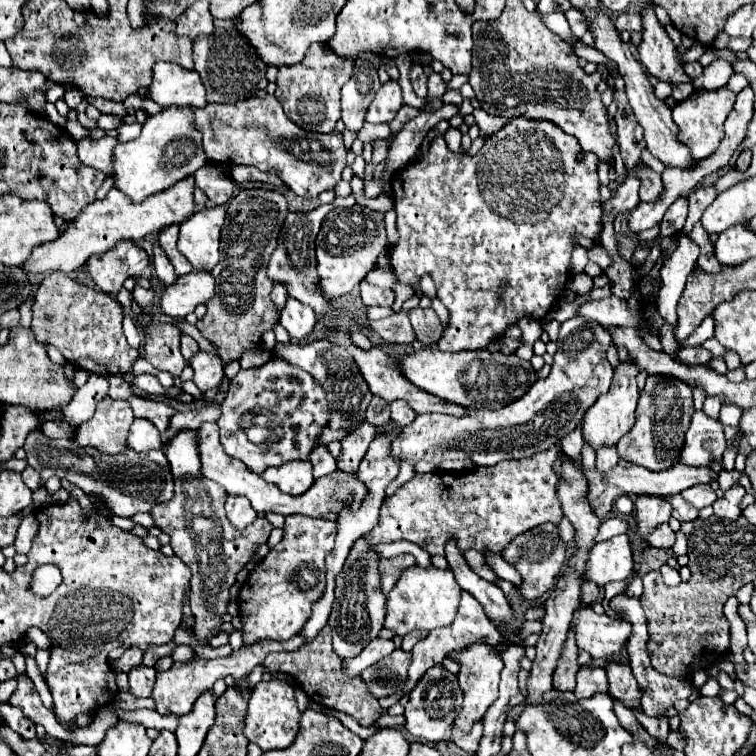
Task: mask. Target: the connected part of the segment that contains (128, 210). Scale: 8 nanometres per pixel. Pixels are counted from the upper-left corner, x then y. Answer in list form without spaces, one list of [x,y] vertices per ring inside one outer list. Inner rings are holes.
[[[192,177],[184,179],[182,183],[176,183],[174,187],[166,189],[158,195],[146,197],[142,203],[132,203],[130,197],[124,195],[120,189],[112,189],[104,201],[94,201],[94,203],[86,205],[84,211],[66,225],[66,229],[60,233],[58,239],[34,247],[30,259],[26,263],[22,263],[20,267],[28,275],[40,275],[40,273],[48,273],[48,271],[64,271],[64,273],[78,271],[78,269],[82,269],[82,265],[86,263],[86,259],[90,255],[108,251],[110,247],[114,247],[114,243],[118,243],[122,239],[138,241],[138,239],[146,237],[148,233],[154,233],[168,225],[186,221],[194,211],[192,191],[194,191]]]

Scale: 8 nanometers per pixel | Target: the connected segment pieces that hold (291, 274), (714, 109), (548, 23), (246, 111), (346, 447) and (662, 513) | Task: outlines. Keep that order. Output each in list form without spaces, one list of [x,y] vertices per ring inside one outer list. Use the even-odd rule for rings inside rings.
[[[352,194],[348,197],[337,196],[334,205],[322,205],[310,213],[288,213],[286,215],[286,221],[280,229],[280,235],[278,235],[278,245],[268,261],[268,267],[266,267],[266,275],[268,279],[272,279],[274,283],[282,283],[288,291],[290,297],[302,301],[304,305],[310,305],[314,309],[314,313],[318,315],[320,321],[330,321],[334,319],[332,317],[332,305],[322,301],[322,297],[318,295],[318,287],[316,287],[316,255],[314,255],[314,241],[316,241],[316,235],[320,231],[320,225],[324,221],[324,217],[336,207],[352,207],[355,205],[355,199]]]
[[[728,87],[716,89],[716,91],[704,91],[704,89],[696,89],[688,99],[680,101],[674,109],[672,109],[672,117],[674,123],[678,125],[678,141],[684,143],[690,149],[690,157],[694,161],[706,159],[710,157],[720,141],[724,139],[724,121],[728,117],[728,113],[732,111],[736,101],[736,93],[732,93]]]
[[[555,12],[541,15],[545,26],[554,33],[560,35],[566,42],[572,42],[574,36],[570,30],[564,13]]]
[[[268,95],[264,99],[260,97],[250,97],[246,101],[238,103],[228,103],[228,105],[218,105],[212,103],[208,105],[208,119],[198,119],[198,129],[204,131],[204,151],[210,161],[214,163],[224,163],[224,165],[252,165],[258,167],[260,171],[276,169],[280,173],[280,179],[300,197],[306,199],[316,199],[322,191],[330,191],[336,187],[336,183],[342,179],[342,171],[346,167],[346,149],[342,143],[342,135],[330,133],[310,133],[298,127],[296,123],[290,123],[286,119],[282,105],[274,95]]]
[[[362,423],[362,427],[358,427],[346,439],[342,439],[342,455],[338,455],[338,459],[336,459],[340,471],[344,471],[344,473],[358,471],[358,465],[364,459],[366,449],[376,435],[376,429],[378,427],[374,427],[370,423]]]
[[[638,495],[636,499],[636,527],[642,537],[642,541],[648,545],[646,537],[662,523],[668,523],[670,519],[670,503],[666,503],[666,497],[648,497]]]

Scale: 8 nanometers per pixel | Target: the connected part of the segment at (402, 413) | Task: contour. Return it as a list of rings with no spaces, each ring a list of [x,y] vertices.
[[[402,401],[390,403],[390,411],[392,411],[390,421],[392,421],[394,425],[398,425],[398,427],[404,427],[404,425],[412,423],[414,417],[416,417],[416,413],[410,411],[410,405],[406,405],[406,403],[402,403]]]

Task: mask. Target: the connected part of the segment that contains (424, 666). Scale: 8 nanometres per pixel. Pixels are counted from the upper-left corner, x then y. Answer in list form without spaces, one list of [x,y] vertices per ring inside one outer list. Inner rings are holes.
[[[462,591],[458,615],[456,615],[456,619],[452,621],[452,625],[430,631],[430,635],[428,635],[424,641],[420,641],[420,643],[412,649],[412,663],[410,663],[410,667],[408,667],[408,683],[404,685],[402,693],[408,695],[408,693],[414,689],[414,685],[424,677],[424,673],[426,673],[432,665],[436,665],[436,663],[440,663],[444,657],[448,657],[448,653],[452,653],[452,651],[456,651],[456,653],[458,653],[458,651],[464,651],[464,649],[468,649],[468,647],[474,645],[474,643],[486,643],[486,645],[492,645],[492,647],[494,647],[494,645],[502,643],[502,635],[496,631],[494,623],[486,617],[486,613],[482,611],[482,605],[476,603],[476,599],[474,599],[470,593]]]

